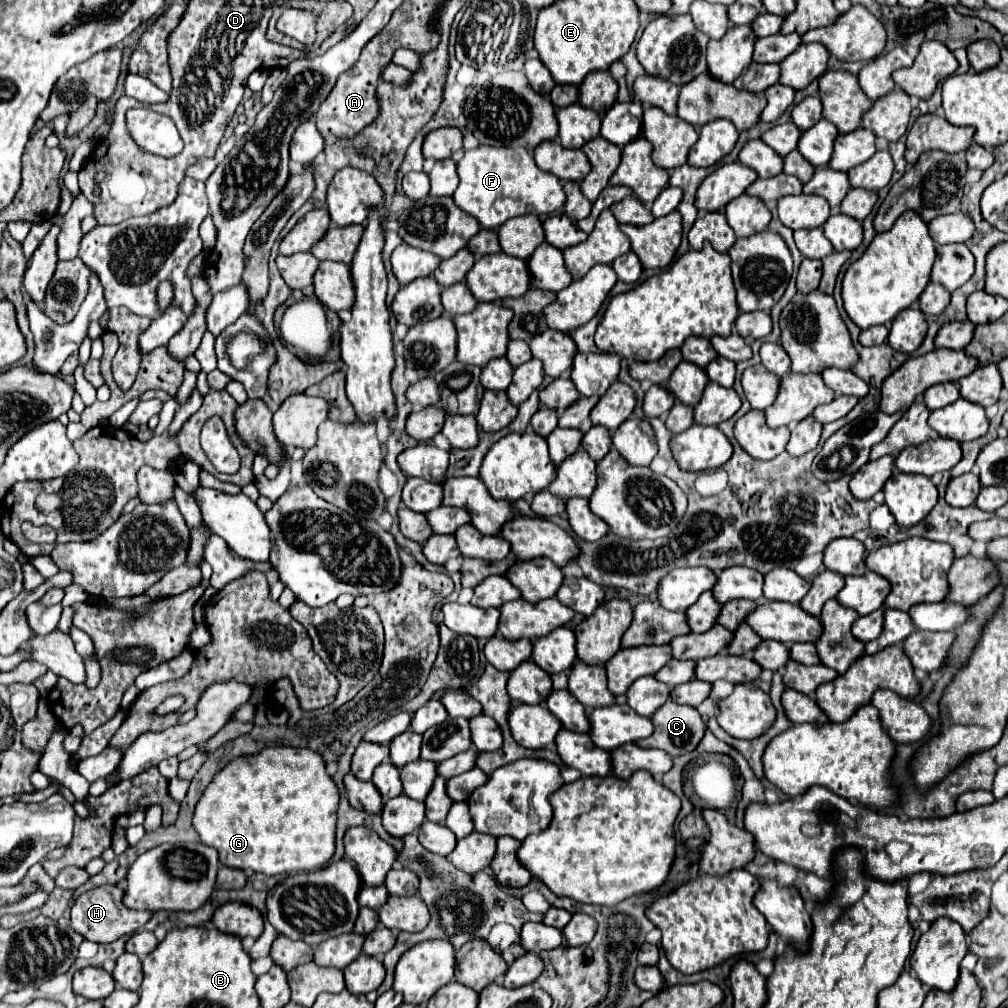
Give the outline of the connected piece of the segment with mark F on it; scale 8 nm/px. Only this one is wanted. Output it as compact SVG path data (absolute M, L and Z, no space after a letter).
M480 145L466 151L458 161L458 175L460 185L452 197L456 205L476 217L484 229L498 229L504 221L518 215L548 215L566 201L560 181L540 171L534 165L532 153L526 149Z

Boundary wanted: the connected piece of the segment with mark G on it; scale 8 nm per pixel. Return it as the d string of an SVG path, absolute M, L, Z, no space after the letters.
M268 747L258 755L238 757L228 763L200 797L192 823L200 841L218 851L222 865L264 875L290 875L296 871L316 871L330 861L336 849L338 803L338 787L326 773L320 753L296 747Z

